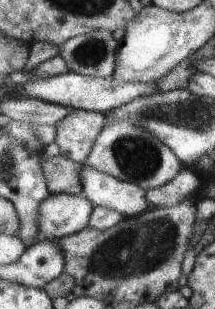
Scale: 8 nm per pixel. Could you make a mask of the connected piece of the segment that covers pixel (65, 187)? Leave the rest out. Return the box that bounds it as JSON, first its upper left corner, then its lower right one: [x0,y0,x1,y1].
[43,155,85,196]

